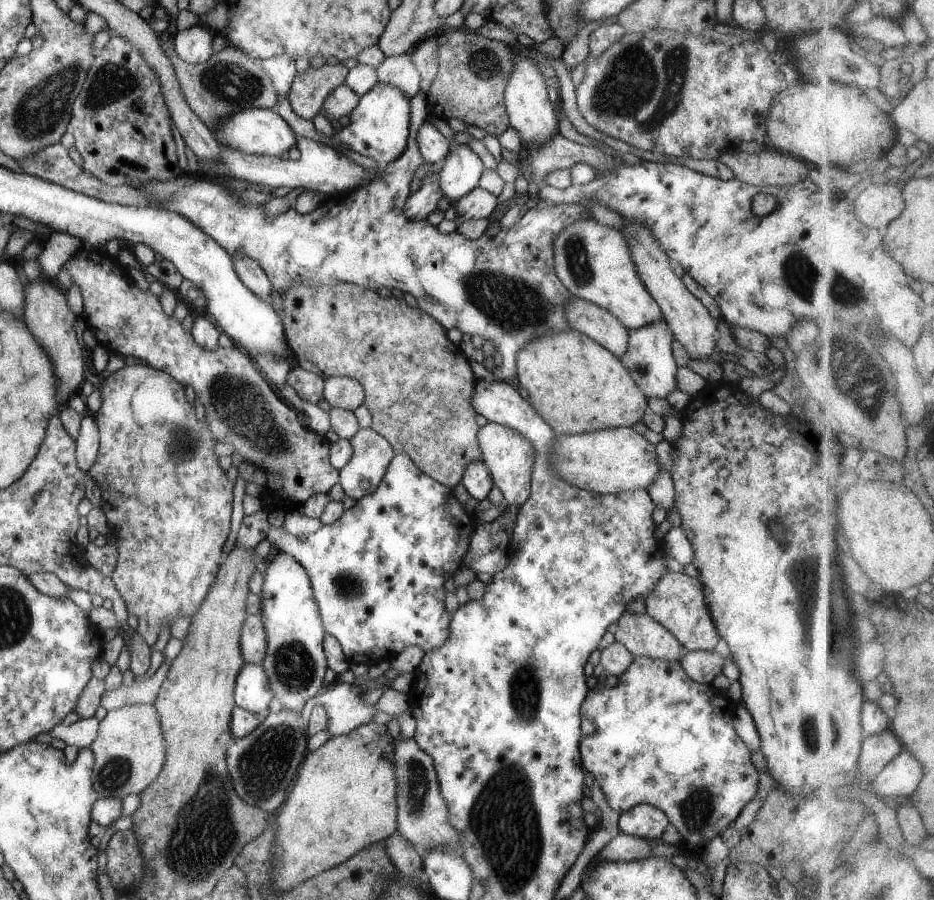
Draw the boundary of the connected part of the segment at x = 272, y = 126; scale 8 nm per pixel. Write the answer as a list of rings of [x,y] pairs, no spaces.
[[[250,108],[240,110],[226,120],[220,122],[220,128],[216,128],[216,141],[226,148],[234,148],[240,152],[254,155],[268,155],[280,157],[284,152],[296,148],[296,133],[279,116],[276,109]]]

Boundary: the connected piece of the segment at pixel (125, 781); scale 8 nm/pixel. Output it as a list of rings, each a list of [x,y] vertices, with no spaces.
[[[132,704],[108,711],[99,722],[98,736],[89,747],[94,756],[92,786],[101,798],[124,799],[129,795],[140,795],[160,775],[166,759],[167,749],[156,708],[152,704]]]

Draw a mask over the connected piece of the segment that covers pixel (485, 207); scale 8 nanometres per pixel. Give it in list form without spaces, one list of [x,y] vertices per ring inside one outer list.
[[[474,188],[463,198],[453,202],[456,215],[465,220],[489,218],[498,206],[497,197],[482,188]]]

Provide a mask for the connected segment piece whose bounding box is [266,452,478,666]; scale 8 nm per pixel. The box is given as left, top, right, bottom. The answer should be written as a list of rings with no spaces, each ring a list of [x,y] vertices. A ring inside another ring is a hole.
[[[395,452],[394,458],[390,460],[390,464],[386,468],[386,474],[384,474],[378,488],[370,495],[364,496],[357,501],[353,508],[344,511],[334,524],[323,525],[316,532],[304,536],[303,539],[289,528],[274,528],[274,526],[270,526],[266,540],[271,545],[275,545],[280,552],[284,552],[292,559],[298,560],[298,564],[302,564],[303,570],[310,578],[312,592],[325,632],[338,640],[349,664],[372,666],[376,662],[380,662],[380,660],[391,660],[396,654],[402,652],[406,646],[420,646],[424,653],[442,646],[442,642],[446,640],[448,630],[450,630],[451,618],[451,614],[446,612],[446,605],[444,604],[444,598],[446,598],[444,584],[446,584],[448,578],[453,578],[463,567],[463,560],[469,551],[470,536],[476,530],[477,522],[478,520],[474,514],[470,516],[461,508],[458,500],[455,498],[454,490],[442,486],[436,480],[423,474],[404,452]]]

